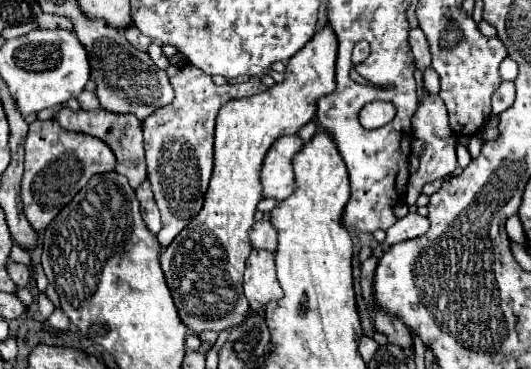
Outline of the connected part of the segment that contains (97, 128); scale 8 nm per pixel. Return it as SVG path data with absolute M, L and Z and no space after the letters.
M60 108L54 118L54 122L58 122L64 130L68 132L82 132L82 134L90 134L96 136L100 140L104 140L112 152L116 154L118 166L116 172L126 176L132 188L138 188L144 180L146 180L146 162L144 162L144 142L142 142L142 122L138 118L134 118L134 114L110 114L106 110L70 110L70 108Z

